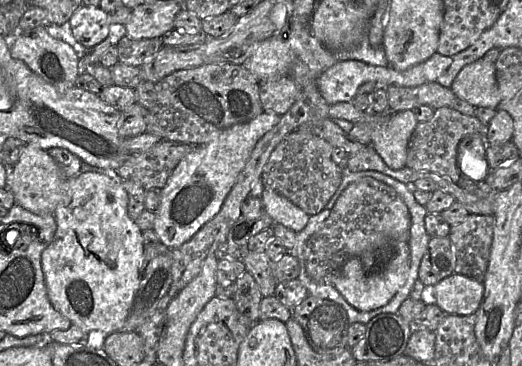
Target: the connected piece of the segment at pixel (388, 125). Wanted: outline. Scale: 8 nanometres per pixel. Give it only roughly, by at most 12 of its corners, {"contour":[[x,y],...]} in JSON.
{"contour":[[352,102],[329,118],[365,123],[371,146],[392,169],[406,166],[418,120],[413,110],[374,113]]}

